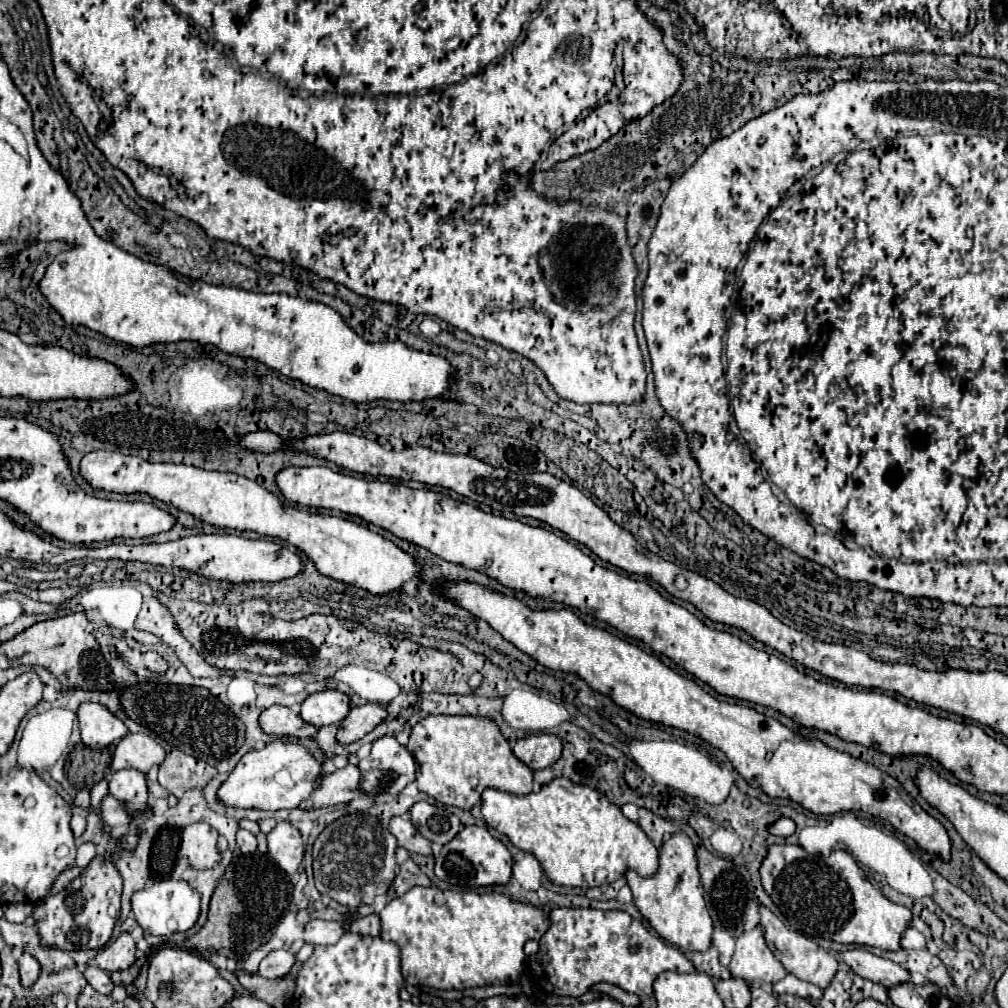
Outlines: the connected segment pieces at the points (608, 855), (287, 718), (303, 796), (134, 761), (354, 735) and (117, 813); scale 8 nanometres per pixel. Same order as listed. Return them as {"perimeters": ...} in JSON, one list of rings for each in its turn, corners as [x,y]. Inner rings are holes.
{"perimeters":[[[[556,778],[552,784],[528,796],[512,796],[500,790],[484,790],[480,812],[488,826],[508,836],[508,840],[530,852],[546,876],[558,886],[596,888],[624,876],[628,870],[648,878],[658,870],[658,850],[644,830],[624,818],[622,810],[602,792],[588,786]]],[[[270,706],[260,714],[258,722],[262,732],[274,734],[274,736],[312,738],[316,734],[316,728],[310,724],[304,724],[304,720],[300,720],[300,714],[296,710],[284,708],[284,706]]],[[[274,740],[262,750],[252,750],[240,758],[232,774],[218,788],[216,798],[224,806],[258,808],[276,812],[282,808],[298,808],[312,794],[314,780],[322,774],[322,764],[300,744]]],[[[128,734],[116,744],[112,770],[134,768],[138,772],[148,772],[152,766],[158,766],[164,760],[162,746],[146,734]]],[[[364,704],[350,708],[348,716],[338,724],[336,742],[340,746],[360,740],[384,720],[384,708],[380,704]]],[[[106,796],[100,804],[100,820],[104,824],[104,828],[124,828],[130,822],[128,812],[124,812],[122,804],[114,798],[114,796]]]]}

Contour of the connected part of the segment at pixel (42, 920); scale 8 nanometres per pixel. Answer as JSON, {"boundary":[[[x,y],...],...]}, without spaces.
{"boundary":[[[106,856],[92,858],[92,862],[84,868],[84,874],[66,890],[34,904],[32,916],[36,914],[40,944],[62,950],[102,948],[110,940],[114,924],[120,916],[120,894],[122,878],[116,866]]]}

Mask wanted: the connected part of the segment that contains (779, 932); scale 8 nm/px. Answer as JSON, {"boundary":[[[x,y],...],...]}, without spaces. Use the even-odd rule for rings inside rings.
{"boundary":[[[760,906],[760,926],[764,928],[764,940],[766,940],[768,948],[782,962],[786,972],[794,974],[800,980],[812,982],[812,984],[816,984],[820,988],[826,988],[832,982],[838,962],[836,962],[834,954],[830,954],[828,950],[820,948],[814,938],[786,928],[785,923],[780,918],[776,918],[766,906]]]}

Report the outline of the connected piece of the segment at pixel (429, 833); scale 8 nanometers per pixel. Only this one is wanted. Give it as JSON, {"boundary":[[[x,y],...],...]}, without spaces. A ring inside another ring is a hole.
{"boundary":[[[416,802],[410,808],[410,822],[424,838],[442,846],[450,842],[460,830],[460,820],[452,812],[428,802]]]}

